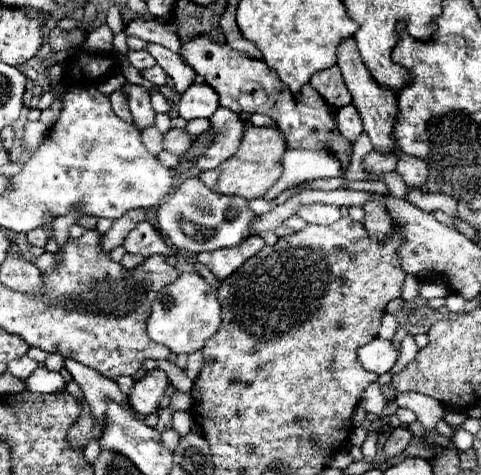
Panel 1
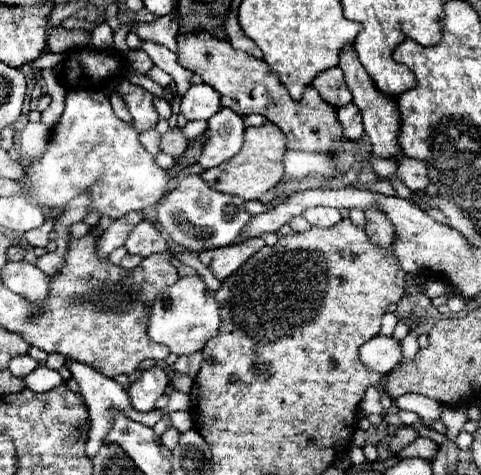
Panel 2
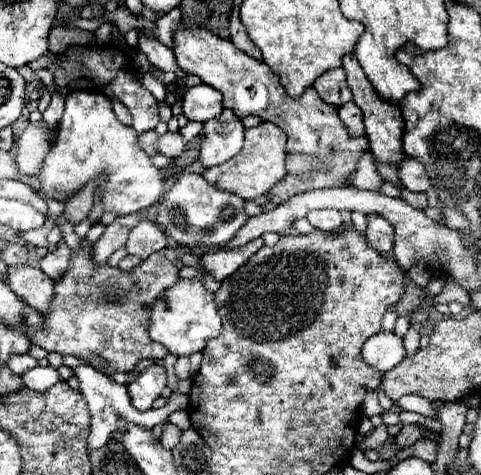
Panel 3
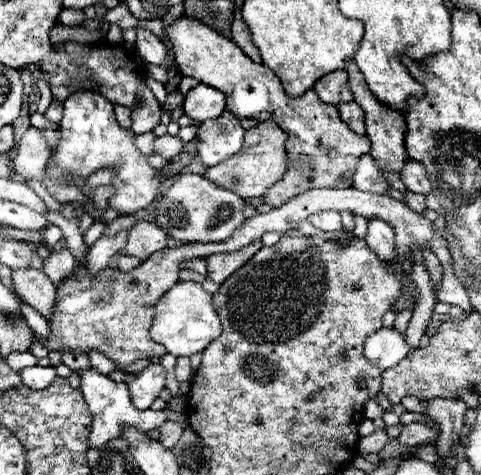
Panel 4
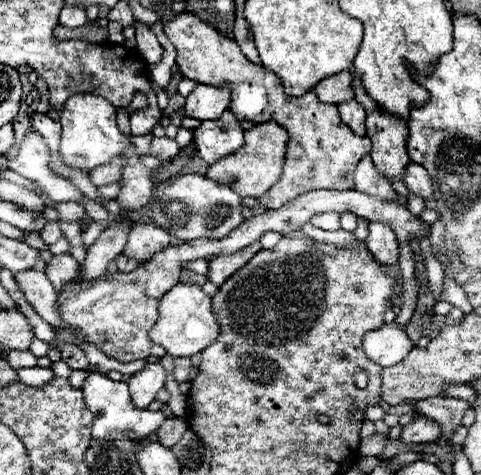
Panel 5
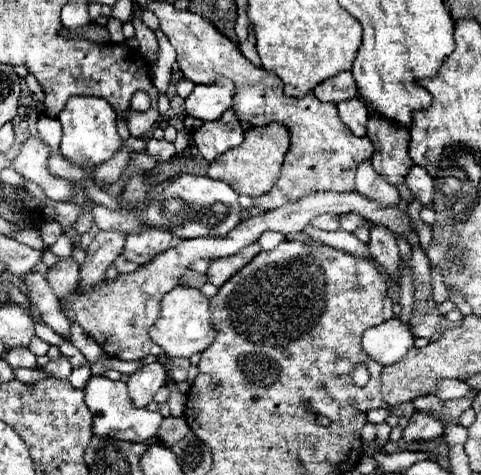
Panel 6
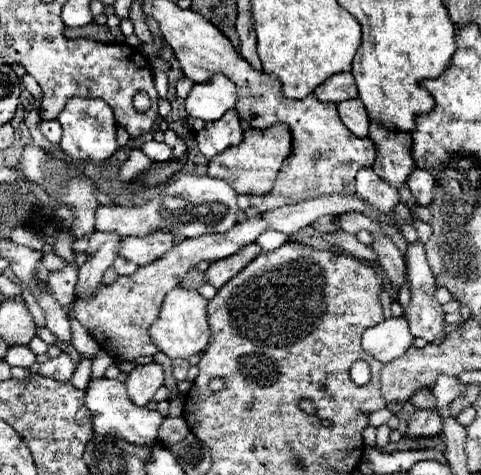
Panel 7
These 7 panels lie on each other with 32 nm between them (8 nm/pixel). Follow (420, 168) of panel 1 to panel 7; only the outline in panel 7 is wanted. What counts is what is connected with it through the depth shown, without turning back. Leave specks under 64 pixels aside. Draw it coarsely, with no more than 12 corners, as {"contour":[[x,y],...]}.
{"contour":[[416,168],[408,178],[418,206],[428,206],[434,194],[434,178]]}

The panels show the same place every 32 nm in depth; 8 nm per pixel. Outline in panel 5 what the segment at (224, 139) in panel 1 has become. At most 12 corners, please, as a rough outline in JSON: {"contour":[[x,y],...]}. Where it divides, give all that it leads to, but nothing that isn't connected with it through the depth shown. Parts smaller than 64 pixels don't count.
{"contour":[[226,110],[194,130],[198,154],[214,164],[244,142],[244,130]]}

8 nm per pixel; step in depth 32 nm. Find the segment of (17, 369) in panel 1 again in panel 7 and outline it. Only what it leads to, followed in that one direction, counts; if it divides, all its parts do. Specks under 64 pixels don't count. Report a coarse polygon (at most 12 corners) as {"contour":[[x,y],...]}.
{"contour":[[10,346],[4,358],[10,366],[28,368],[36,354],[28,346]]}

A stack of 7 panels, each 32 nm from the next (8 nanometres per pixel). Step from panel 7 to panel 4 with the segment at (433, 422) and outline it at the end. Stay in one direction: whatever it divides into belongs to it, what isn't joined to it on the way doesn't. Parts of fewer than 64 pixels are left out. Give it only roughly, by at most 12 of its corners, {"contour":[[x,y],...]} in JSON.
{"contour":[[424,422],[402,426],[400,442],[406,446],[436,442],[440,430]]}

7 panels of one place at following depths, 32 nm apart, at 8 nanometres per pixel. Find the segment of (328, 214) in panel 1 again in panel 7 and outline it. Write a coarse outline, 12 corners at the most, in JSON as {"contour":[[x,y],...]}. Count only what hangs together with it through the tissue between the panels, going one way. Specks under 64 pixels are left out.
{"contour":[[322,216],[312,226],[320,232],[336,232],[334,216]]}

